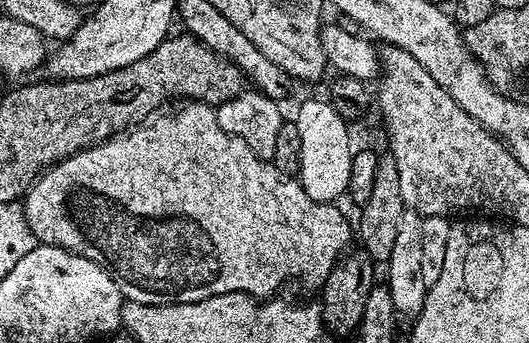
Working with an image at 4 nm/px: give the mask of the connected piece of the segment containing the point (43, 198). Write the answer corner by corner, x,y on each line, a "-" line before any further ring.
187,102
186,107
179,109
175,115
159,114
149,121
112,139
106,139
95,147
88,147
61,159
53,167
47,167
39,175
38,180
31,185
29,193
24,196
24,208
27,225
39,244
47,247
62,247
76,255
99,260
103,267
109,269
123,300
131,303
148,303
161,305
163,303
195,303
208,297
216,297
224,293
239,291
251,299
265,301
277,296
278,291
289,279
295,279
306,287
321,288
323,282
330,276
330,270
339,259
343,258
346,246
352,239
352,223
342,216
340,206
331,203
321,203
313,200
305,192
297,178
280,173
276,165
269,159
256,157
240,137
232,137
220,129
215,108
208,103

